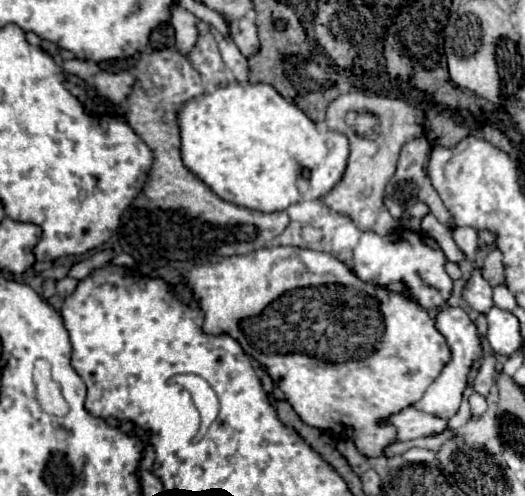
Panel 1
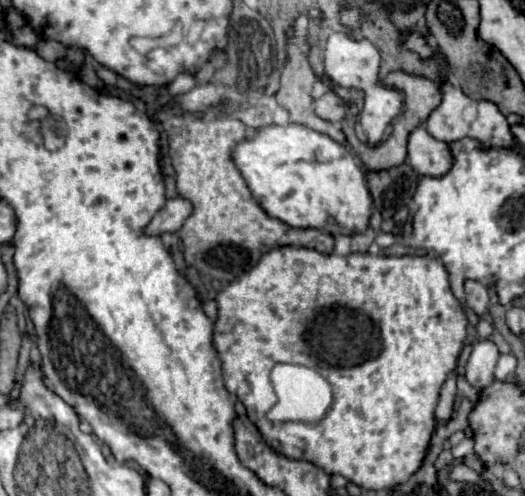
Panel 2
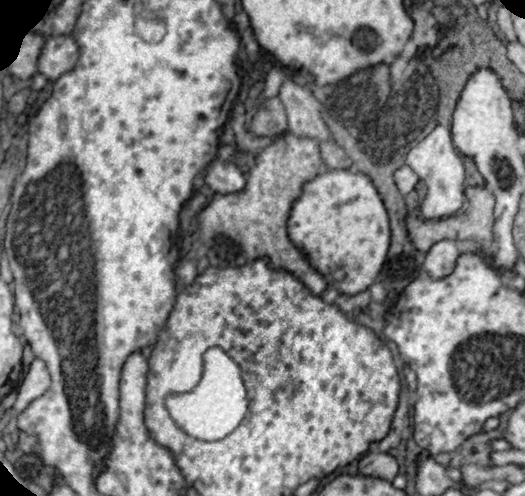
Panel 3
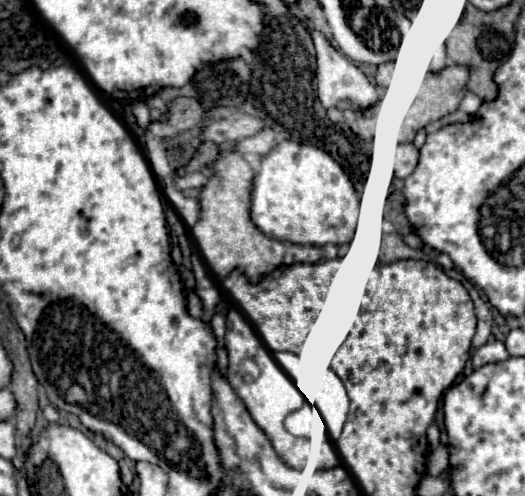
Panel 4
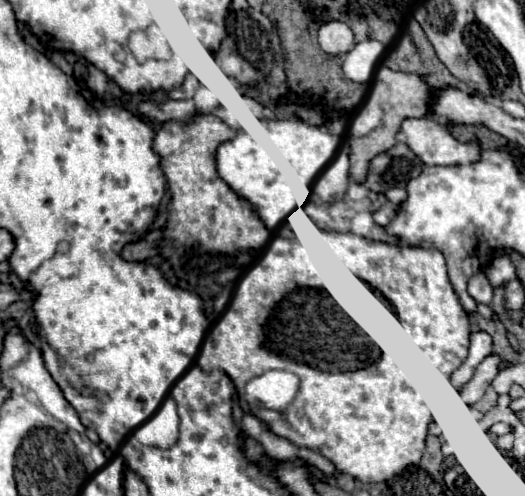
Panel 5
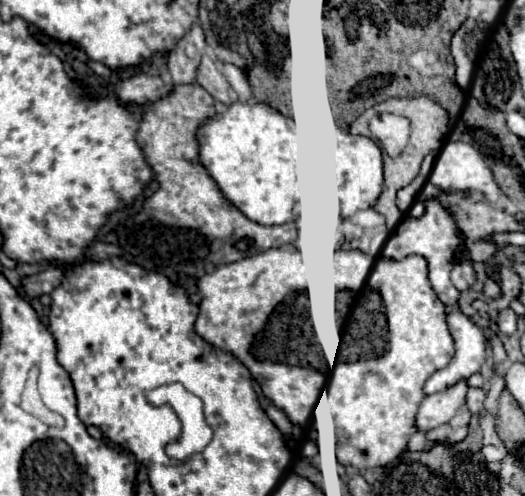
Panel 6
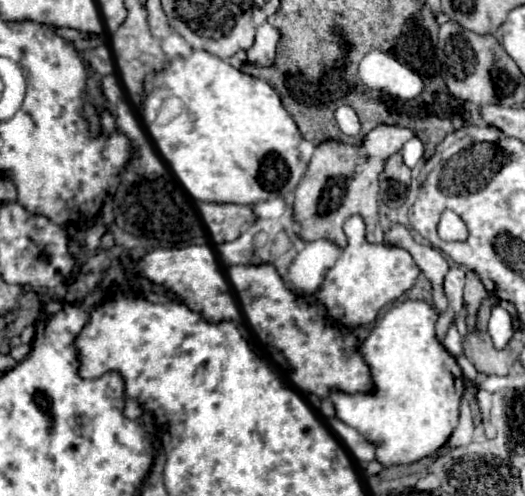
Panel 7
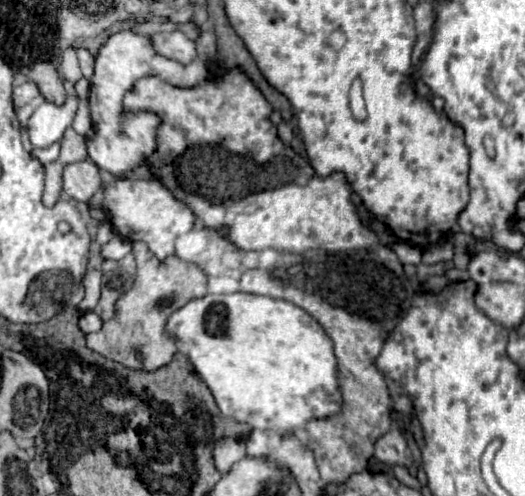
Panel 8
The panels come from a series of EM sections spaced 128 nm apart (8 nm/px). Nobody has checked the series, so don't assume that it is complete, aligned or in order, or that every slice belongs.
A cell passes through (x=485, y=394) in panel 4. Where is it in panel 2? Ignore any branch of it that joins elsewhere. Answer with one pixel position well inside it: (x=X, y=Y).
(x=500, y=419)

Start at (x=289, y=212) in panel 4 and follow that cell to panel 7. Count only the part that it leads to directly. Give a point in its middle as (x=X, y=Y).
(x=233, y=142)

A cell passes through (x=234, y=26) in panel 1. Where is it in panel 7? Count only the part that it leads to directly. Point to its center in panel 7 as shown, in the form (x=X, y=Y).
(x=264, y=52)

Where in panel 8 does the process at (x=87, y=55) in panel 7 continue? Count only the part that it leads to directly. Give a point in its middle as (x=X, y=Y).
(x=391, y=448)

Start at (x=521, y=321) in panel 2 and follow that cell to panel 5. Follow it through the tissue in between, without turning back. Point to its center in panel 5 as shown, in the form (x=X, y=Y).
(x=514, y=294)

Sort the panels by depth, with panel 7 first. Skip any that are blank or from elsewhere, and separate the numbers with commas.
7, 8, 1, 6, 5, 2, 3, 4

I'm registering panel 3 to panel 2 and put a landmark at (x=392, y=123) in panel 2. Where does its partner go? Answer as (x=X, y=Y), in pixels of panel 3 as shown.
(x=439, y=223)

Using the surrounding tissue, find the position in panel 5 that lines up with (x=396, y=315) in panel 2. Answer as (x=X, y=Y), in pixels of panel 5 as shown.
(x=404, y=304)

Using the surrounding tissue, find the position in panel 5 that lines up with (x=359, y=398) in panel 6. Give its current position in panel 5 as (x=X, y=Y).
(x=362, y=405)

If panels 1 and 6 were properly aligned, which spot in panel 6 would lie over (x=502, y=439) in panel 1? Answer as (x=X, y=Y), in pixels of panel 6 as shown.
(x=496, y=437)

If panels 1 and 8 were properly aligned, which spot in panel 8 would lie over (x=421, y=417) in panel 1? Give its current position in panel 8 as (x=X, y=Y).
(x=137, y=53)

